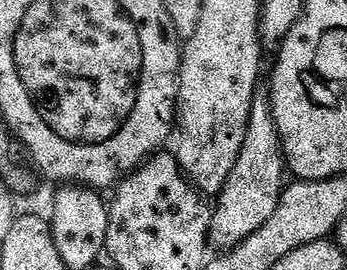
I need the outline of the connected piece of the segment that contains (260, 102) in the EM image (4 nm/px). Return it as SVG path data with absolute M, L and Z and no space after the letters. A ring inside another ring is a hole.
M262 93L255 94L240 157L236 157L236 165L232 165L232 173L228 173L224 181L224 189L216 196L218 208L215 206L210 216L210 243L222 247L218 249L229 249L252 237L252 233L276 213L284 190L282 174L287 171L269 98Z

